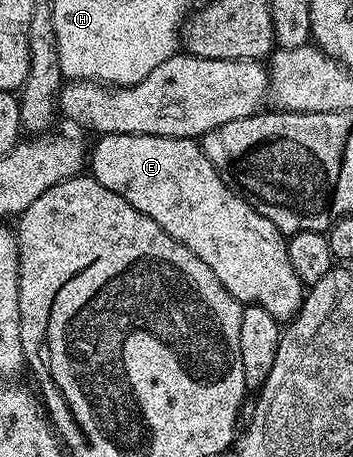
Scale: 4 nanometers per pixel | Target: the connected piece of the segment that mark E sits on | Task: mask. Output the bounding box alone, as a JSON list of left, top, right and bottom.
[87,132,303,322]

